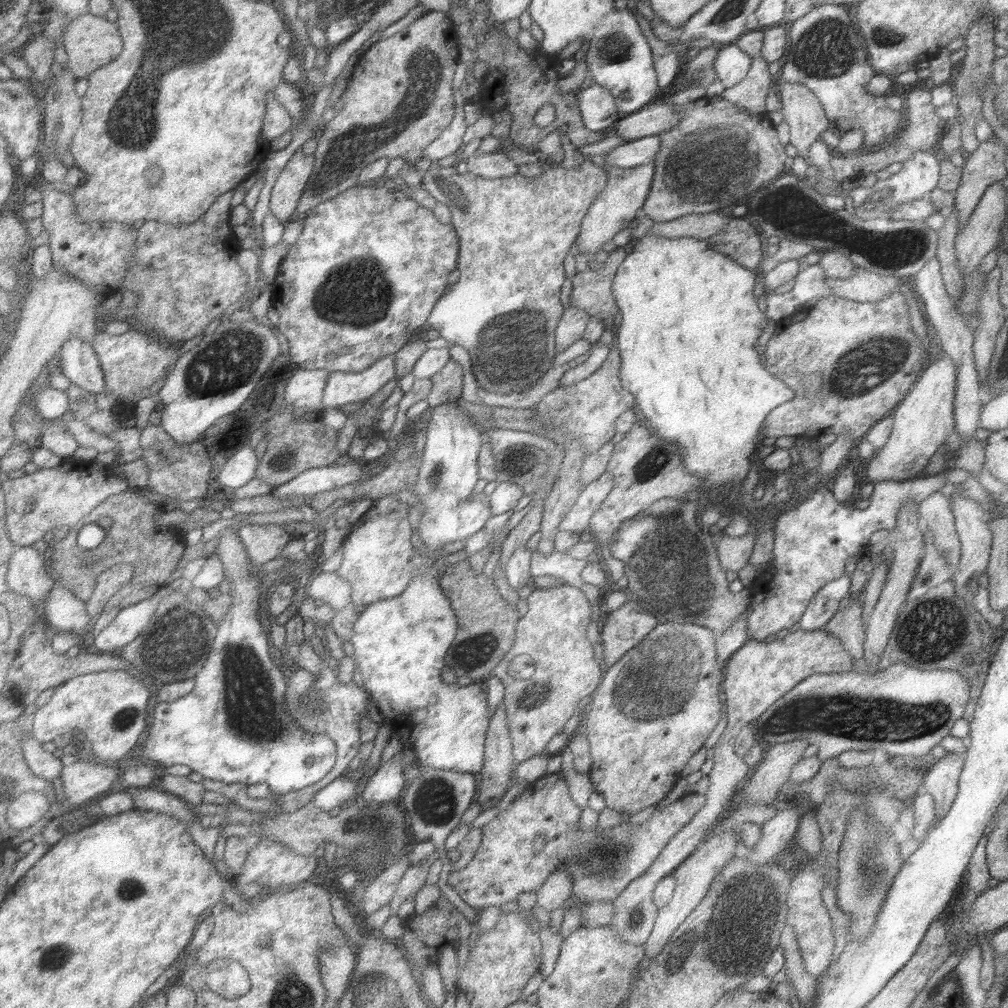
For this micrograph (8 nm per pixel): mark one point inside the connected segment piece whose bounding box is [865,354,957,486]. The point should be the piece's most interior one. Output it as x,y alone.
923,421

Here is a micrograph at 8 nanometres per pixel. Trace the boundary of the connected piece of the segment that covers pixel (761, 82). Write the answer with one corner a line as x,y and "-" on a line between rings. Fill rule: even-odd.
759,56
753,58
747,76
733,88
719,90
719,96
731,106
739,106
749,114
767,114
765,96
773,90
773,78
769,74
769,62

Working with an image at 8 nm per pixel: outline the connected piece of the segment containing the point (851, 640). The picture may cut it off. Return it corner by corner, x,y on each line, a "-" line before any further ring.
863,592
859,596
851,596
849,608
839,608
837,614
823,626
827,632
837,636
843,642
843,648
847,654
851,654
855,660
861,662
863,658
863,622
861,622
861,606
863,606

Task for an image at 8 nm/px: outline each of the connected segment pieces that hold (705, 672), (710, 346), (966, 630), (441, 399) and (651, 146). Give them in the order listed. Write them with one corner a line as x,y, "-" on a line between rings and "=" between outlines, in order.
667,622
667,624
659,624
649,636
647,640
643,640
639,646
635,646
631,652
627,652
627,656
623,656
623,660
619,660
619,664
611,666
609,672
605,674
605,680
601,684
601,688
595,692
593,696
593,708
591,712
587,712
587,738
591,740
591,752
593,752
593,770
589,772
591,774
591,780
593,784
597,786
597,794
605,798
607,802
607,808
611,812
617,812
617,814
629,814
631,818
635,814
639,814
641,810
649,808
651,804
657,804
661,802
661,798
665,794
669,794
671,786
675,784
681,768
685,768
691,760
691,756
695,756
699,752
699,748
705,746
705,740
709,738
709,734
715,730
715,726
721,722
723,718
723,696
721,696
721,684
725,680
725,674
723,670
719,668
717,664
717,648
715,648
715,632
711,632
709,628
705,626
697,626
697,624
677,624
677,622
=
647,232
641,240
637,240
637,244
633,246
633,252
627,256
627,260
619,268
615,282
613,282
613,296
617,300
617,306
621,306
621,314
623,314
623,324
617,330
617,344
619,344
619,352
623,354
623,368
621,368
623,388
631,390
637,396
637,408
647,418
655,436
667,440
669,444
677,444
683,464
687,466
687,472
699,476
703,482
707,482
707,486
731,488
737,492
739,492
739,486
741,486
745,474
749,472
751,454
759,452
759,448
761,448
763,436
759,436
759,430
761,430
763,420
767,418
767,414
773,408
793,400
793,390
789,390
783,382
777,382
765,370
765,366
761,366
761,360
759,360
761,354
755,350
757,338
767,328
767,316
761,314
761,310
757,308
757,298
753,296
753,284
757,280
761,280
757,272
743,268
741,264
737,264
733,258
729,258
725,254
719,254
717,250
713,250
709,246
707,240
663,238
663,236
655,236
655,234
=
947,580
947,582
939,584
937,588
931,588
931,592
927,592
919,600
905,604
905,608
899,612
899,616
895,620
895,628
889,636
887,648
883,650
883,656
879,662
879,672
893,666
895,662
905,662
919,670
959,672
971,684
969,704
967,704
967,710
963,712
963,718
967,722
971,722
975,716
975,708
977,708
977,700
981,696
983,682
987,678
989,666
993,664
993,658
997,652
999,634
1001,632
997,628
989,626
989,622
979,612
975,612
971,608
971,604
967,604
967,600
955,596
953,582
=
449,360
443,372
437,372
431,380
433,380
433,392
429,396
431,408
437,408
445,402
453,402
465,394
465,368
457,360
=
653,134
615,148
605,156
605,164
617,168
637,168
637,166
653,164
657,150
659,150
659,136

